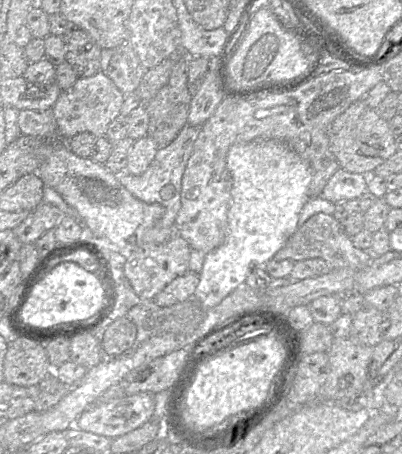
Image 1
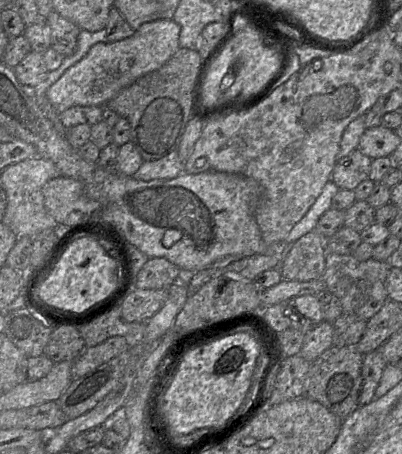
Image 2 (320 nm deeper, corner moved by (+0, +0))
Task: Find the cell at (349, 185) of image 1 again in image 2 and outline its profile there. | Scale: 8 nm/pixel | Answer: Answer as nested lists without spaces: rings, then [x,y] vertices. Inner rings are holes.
[[[359,149],[340,158],[332,172],[331,180],[340,188],[354,190],[369,178],[372,160]]]

